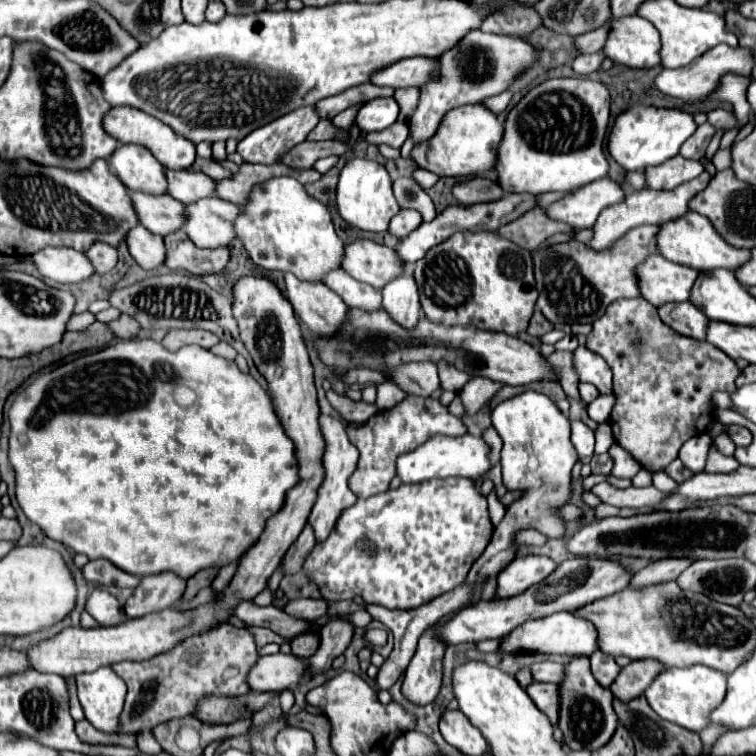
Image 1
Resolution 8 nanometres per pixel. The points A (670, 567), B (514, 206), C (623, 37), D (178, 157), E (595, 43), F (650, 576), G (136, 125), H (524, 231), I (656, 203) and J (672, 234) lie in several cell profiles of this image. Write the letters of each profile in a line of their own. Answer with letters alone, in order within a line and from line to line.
A F
B
C
D G
E
H
I
J

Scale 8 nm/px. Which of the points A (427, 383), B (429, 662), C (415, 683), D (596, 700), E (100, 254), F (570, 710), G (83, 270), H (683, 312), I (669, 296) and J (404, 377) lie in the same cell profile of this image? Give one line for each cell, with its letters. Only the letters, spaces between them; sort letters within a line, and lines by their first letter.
A J
B C
D F
E
G
H
I

